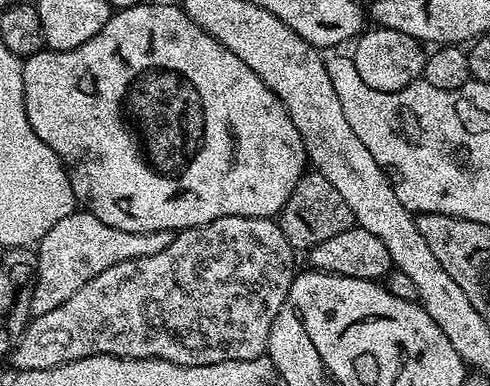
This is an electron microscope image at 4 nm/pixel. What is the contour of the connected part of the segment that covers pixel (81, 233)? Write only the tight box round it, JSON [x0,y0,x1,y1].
[32,211,173,317]

